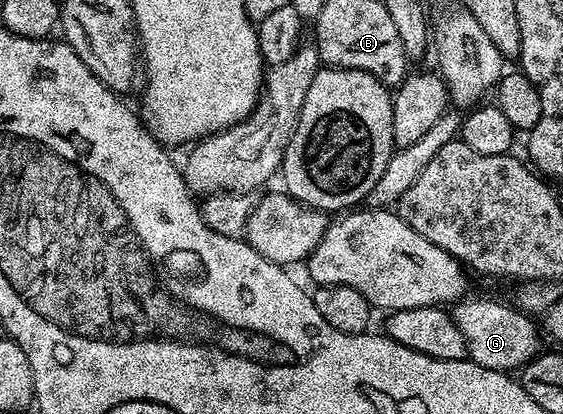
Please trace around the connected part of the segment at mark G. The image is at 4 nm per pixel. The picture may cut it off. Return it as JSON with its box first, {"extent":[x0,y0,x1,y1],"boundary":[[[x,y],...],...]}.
{"extent":[453,295,541,371],"boundary":[[[474,295],[454,302],[453,316],[457,327],[461,327],[461,335],[465,335],[468,358],[476,361],[481,367],[519,371],[541,352],[540,326],[536,322],[535,326],[531,322],[534,320],[524,310],[514,304],[511,305],[506,305],[503,301],[490,301],[487,297],[474,297]]]}

